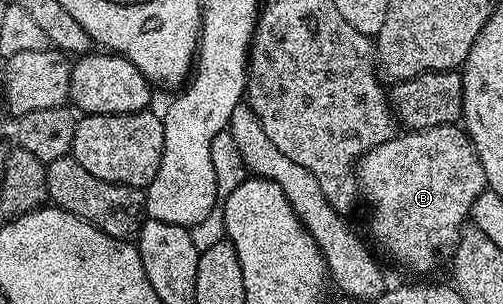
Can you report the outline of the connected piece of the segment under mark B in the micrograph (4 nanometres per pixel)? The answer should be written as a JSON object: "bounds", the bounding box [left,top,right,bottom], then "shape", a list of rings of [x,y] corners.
{"bounds":[356,123,486,271],"shape":[[[447,123],[434,129],[425,131],[408,131],[397,134],[395,137],[386,140],[384,143],[377,143],[361,157],[356,164],[356,177],[359,190],[368,198],[368,203],[372,206],[372,235],[376,238],[376,243],[392,259],[397,259],[404,267],[413,267],[416,271],[428,271],[431,267],[436,267],[439,263],[447,264],[456,251],[456,243],[460,239],[460,228],[469,222],[472,214],[472,203],[486,190],[484,181],[484,170],[482,161],[478,161],[478,153],[474,145],[468,139],[468,132],[463,126]]]}

